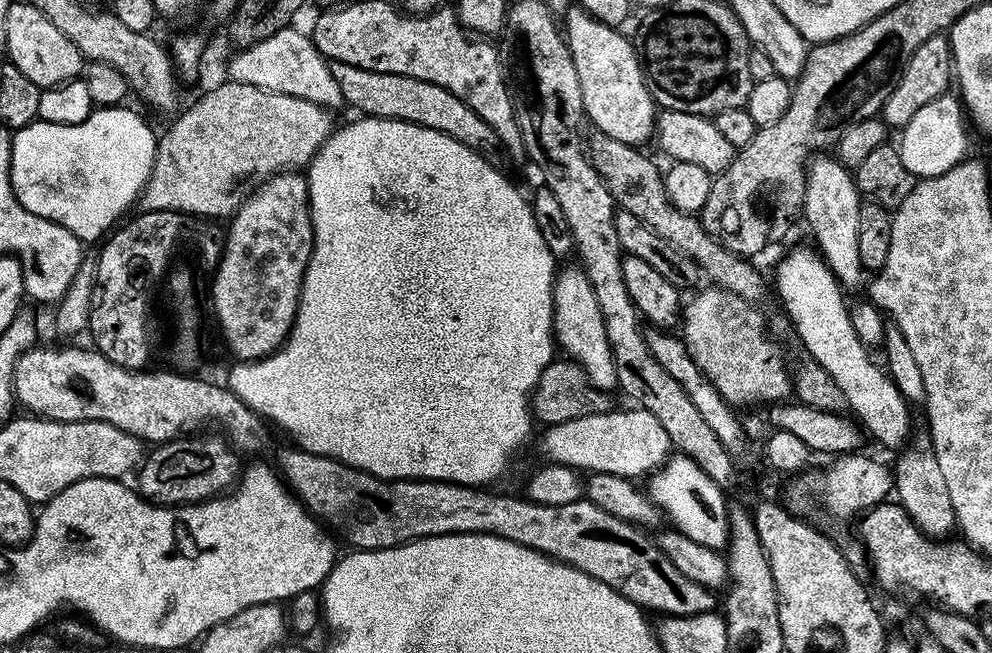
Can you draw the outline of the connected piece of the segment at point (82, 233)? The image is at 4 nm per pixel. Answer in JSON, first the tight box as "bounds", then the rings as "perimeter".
{"bounds":[6,106,158,242],"perimeter":[[[125,106],[97,107],[80,124],[51,124],[38,118],[32,124],[28,124],[24,128],[15,129],[15,131],[11,133],[12,157],[7,157],[6,160],[8,169],[10,170],[10,182],[14,186],[14,194],[18,198],[18,202],[22,202],[22,206],[26,206],[26,210],[30,210],[30,214],[38,214],[50,222],[58,222],[62,226],[66,226],[66,230],[70,230],[81,242],[89,242],[88,240],[96,239],[99,241],[101,238],[109,235],[113,225],[125,215],[123,212],[126,211],[131,204],[133,207],[133,205],[139,201],[140,193],[143,192],[146,182],[152,173],[152,163],[156,157],[156,142],[158,136],[157,133],[152,133],[151,126],[148,125],[138,113],[131,112],[130,109],[124,107]]]}

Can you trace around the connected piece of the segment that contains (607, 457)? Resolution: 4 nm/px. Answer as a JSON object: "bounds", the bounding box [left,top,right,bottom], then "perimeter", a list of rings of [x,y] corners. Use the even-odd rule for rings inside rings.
{"bounds":[540,406,670,478],"perimeter":[[[628,406],[625,412],[595,412],[570,422],[549,424],[543,431],[544,437],[540,440],[543,459],[584,474],[605,472],[629,478],[647,477],[670,455],[668,435],[666,430],[662,430],[658,418],[635,406]]]}

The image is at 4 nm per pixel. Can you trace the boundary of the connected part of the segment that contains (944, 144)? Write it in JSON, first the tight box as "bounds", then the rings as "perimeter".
{"bounds":[898,94,969,178],"perimeter":[[[945,94],[936,100],[931,100],[902,130],[904,136],[898,140],[900,157],[906,162],[906,170],[910,170],[913,176],[923,178],[925,176],[937,176],[946,170],[950,170],[961,160],[969,155],[968,132],[966,126],[966,113],[961,101],[955,95]]]}

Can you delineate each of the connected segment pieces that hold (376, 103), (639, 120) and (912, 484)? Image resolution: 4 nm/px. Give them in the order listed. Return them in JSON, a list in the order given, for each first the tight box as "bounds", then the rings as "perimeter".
[{"bounds":[330,60,501,162],"perimeter":[[[337,60],[331,61],[330,67],[334,82],[338,82],[338,90],[342,90],[344,104],[357,108],[360,111],[357,113],[365,117],[376,116],[379,120],[401,120],[414,126],[438,130],[438,134],[446,134],[454,138],[454,142],[462,142],[462,146],[474,150],[489,162],[495,161],[496,155],[501,155],[500,139],[496,137],[494,130],[486,126],[486,122],[482,122],[482,118],[478,118],[478,114],[474,114],[474,110],[470,110],[470,106],[466,106],[462,98],[454,98],[454,94],[450,94],[450,90],[443,86],[434,86],[434,82],[422,82],[422,78],[406,78],[406,74],[378,74],[378,70],[362,70],[362,66],[350,66]]]},{"bounds":[562,7,658,146],"perimeter":[[[569,7],[564,18],[562,28],[574,58],[574,70],[578,70],[584,115],[591,127],[610,138],[618,138],[618,142],[644,146],[656,131],[658,105],[648,93],[648,83],[644,81],[644,70],[633,41],[629,37],[627,40],[613,25],[600,24],[581,8]]]},{"bounds":[894,430,956,538],"perimeter":[[[924,430],[918,432],[897,455],[901,456],[897,458],[894,467],[894,496],[918,525],[920,532],[929,538],[944,538],[950,530],[955,529],[956,515],[950,502],[950,490],[946,490],[946,478],[942,478],[942,469],[932,449],[931,435]]]}]

